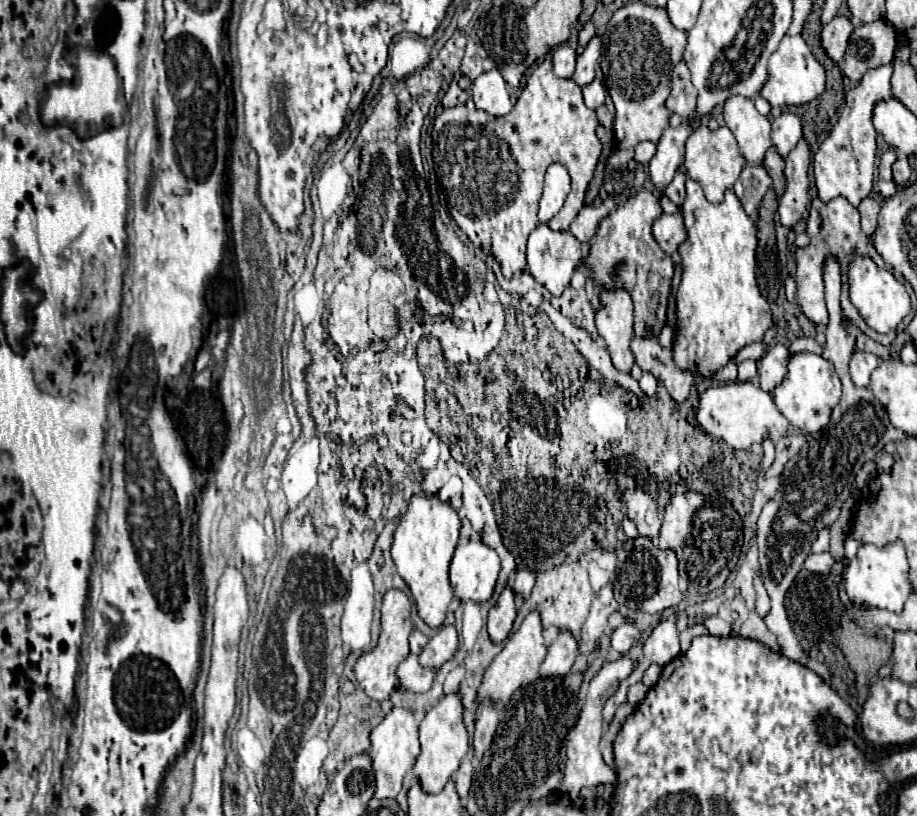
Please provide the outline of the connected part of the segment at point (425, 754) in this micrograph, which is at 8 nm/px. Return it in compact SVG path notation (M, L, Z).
M458 693L442 697L422 719L418 727L420 737L420 755L414 763L414 779L422 785L422 791L426 793L438 793L446 785L446 781L452 777L452 773L458 769L460 759L466 755L470 743L468 733L462 721L462 701Z

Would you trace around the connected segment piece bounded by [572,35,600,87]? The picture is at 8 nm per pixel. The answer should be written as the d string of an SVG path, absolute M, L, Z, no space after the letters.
M594 35L588 41L584 53L576 61L576 71L572 75L572 81L578 83L580 87L590 85L594 81L594 67L598 61L600 61L600 37Z

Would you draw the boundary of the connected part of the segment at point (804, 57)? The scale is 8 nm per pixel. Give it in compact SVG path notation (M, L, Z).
M784 35L784 39L780 41L780 47L768 59L768 71L770 71L770 79L766 79L758 95L770 101L772 107L804 105L816 99L824 91L824 83L826 83L824 67L814 59L812 51L808 49L806 41L800 35Z

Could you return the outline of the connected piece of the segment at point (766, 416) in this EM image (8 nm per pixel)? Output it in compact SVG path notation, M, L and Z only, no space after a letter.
M734 381L734 383L708 387L700 395L696 419L706 433L710 433L712 437L724 439L728 445L736 449L748 449L754 443L762 443L762 439L772 431L778 431L780 435L786 435L790 431L790 425L786 417L776 409L772 395L752 385L750 381L744 381L744 383Z

